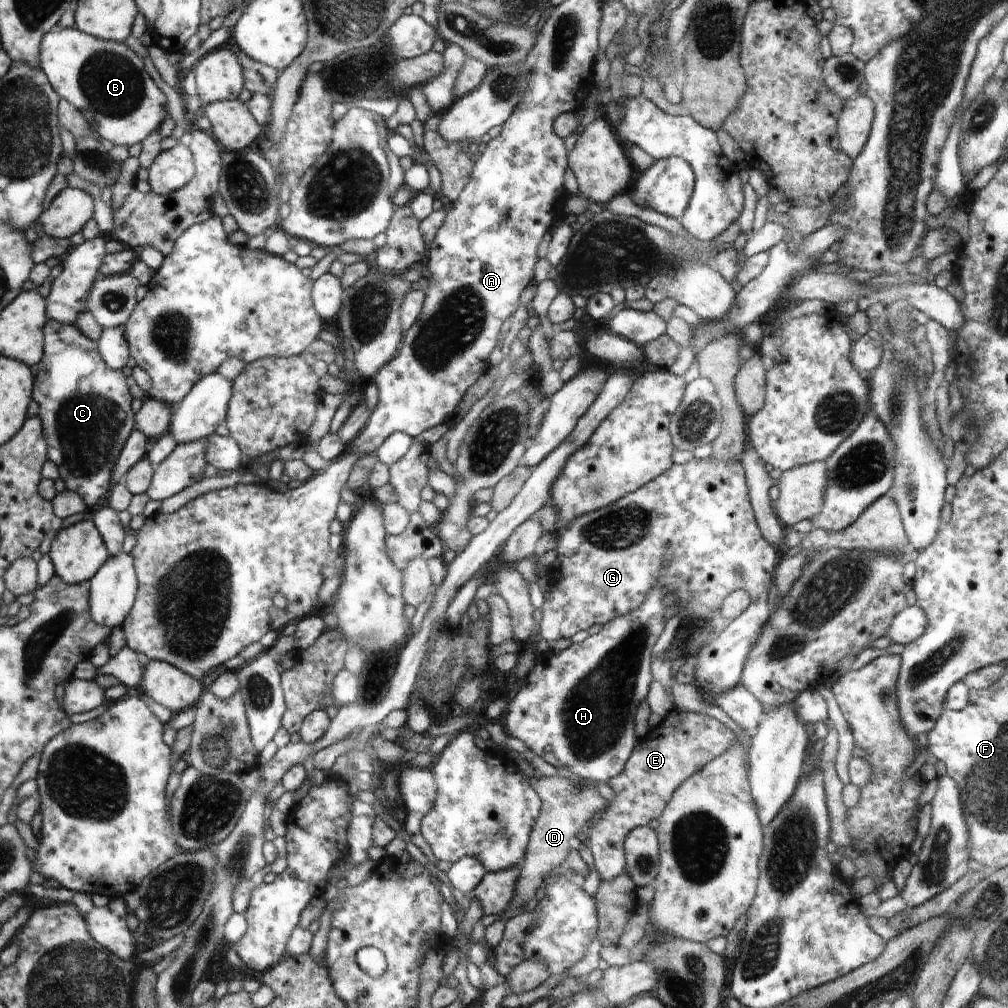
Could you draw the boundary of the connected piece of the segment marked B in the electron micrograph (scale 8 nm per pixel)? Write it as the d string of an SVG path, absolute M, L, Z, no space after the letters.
M58 27L45 36L41 46L41 69L52 82L58 96L69 102L82 113L90 129L98 132L98 136L114 145L132 146L140 144L150 136L160 122L166 118L166 98L160 88L152 82L142 66L142 58L138 58L124 42L107 41L90 36L72 28Z

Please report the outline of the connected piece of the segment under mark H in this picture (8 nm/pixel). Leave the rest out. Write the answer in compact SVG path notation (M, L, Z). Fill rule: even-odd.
M654 584L638 609L606 622L598 634L588 636L581 644L572 643L558 654L538 656L532 672L523 678L520 690L509 700L504 720L506 734L524 742L539 757L553 754L582 780L608 783L621 774L638 742L635 715L653 682L652 649L667 624L662 603L666 594Z

